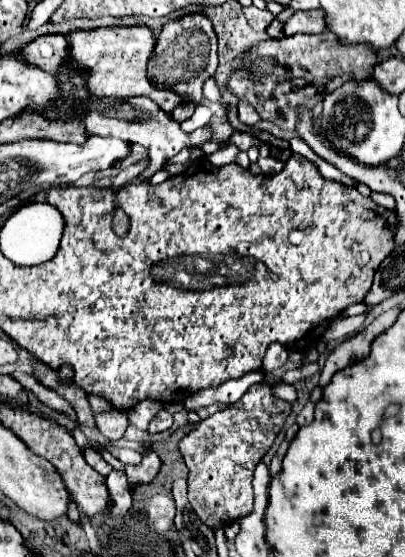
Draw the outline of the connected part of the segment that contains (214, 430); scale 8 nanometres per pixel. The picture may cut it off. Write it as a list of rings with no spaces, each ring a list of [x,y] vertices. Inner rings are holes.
[[[257,384],[255,388],[249,388],[243,400],[205,418],[201,424],[193,428],[191,434],[187,434],[189,502],[195,514],[209,528],[215,530],[219,526],[227,526],[233,520],[239,520],[253,512],[253,486],[251,486],[253,470],[271,448],[289,412],[291,404],[275,400],[267,384]],[[211,444],[213,444],[213,458],[191,458],[203,454],[203,450],[211,452]]]

